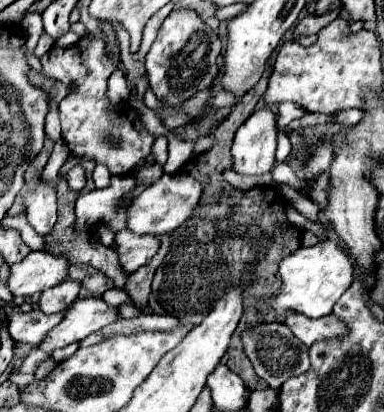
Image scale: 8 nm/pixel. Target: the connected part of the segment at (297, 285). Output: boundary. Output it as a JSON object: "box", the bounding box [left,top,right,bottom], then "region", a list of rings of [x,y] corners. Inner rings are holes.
{"box":[255,238,355,324],"region":[[[327,238],[325,242],[319,242],[311,248],[299,246],[293,254],[283,258],[283,262],[279,264],[281,290],[273,298],[265,302],[257,302],[255,308],[261,314],[267,310],[273,310],[275,322],[279,324],[285,324],[285,316],[289,310],[305,314],[307,318],[327,316],[333,312],[333,306],[341,298],[341,294],[351,286],[353,274],[355,274],[353,258],[347,254],[347,250],[337,240]]]}

